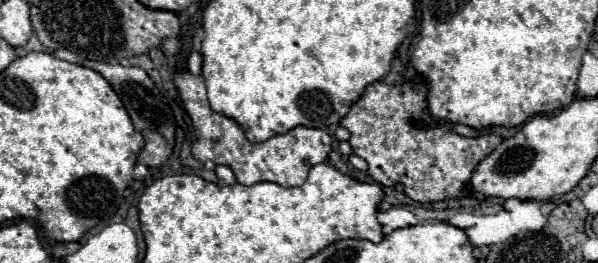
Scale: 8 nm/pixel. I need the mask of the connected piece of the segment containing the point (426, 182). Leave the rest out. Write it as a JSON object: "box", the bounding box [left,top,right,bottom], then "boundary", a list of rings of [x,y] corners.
{"box":[341,78,501,202],"boundary":[[[423,78],[400,85],[369,84],[365,94],[341,120],[341,126],[351,132],[349,144],[353,154],[369,164],[367,174],[381,186],[403,184],[405,194],[415,202],[459,200],[469,196],[467,180],[471,172],[483,156],[501,144],[501,136],[497,134],[465,138],[453,132],[451,122],[433,118],[427,110],[427,84]]]}

